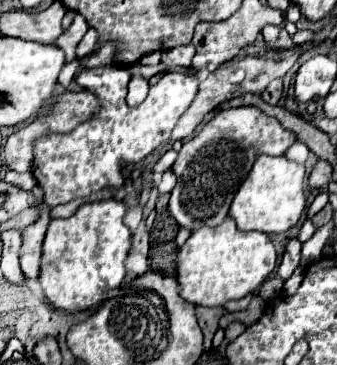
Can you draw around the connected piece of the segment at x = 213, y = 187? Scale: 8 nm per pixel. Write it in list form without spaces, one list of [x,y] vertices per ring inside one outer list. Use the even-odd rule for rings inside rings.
[[[238,106],[238,108],[228,108],[218,112],[208,124],[204,124],[202,130],[198,130],[188,142],[184,142],[182,150],[178,152],[178,158],[172,166],[172,172],[178,176],[178,184],[170,194],[170,208],[168,208],[172,218],[178,222],[180,228],[186,228],[186,230],[196,230],[202,226],[218,226],[228,216],[234,194],[238,192],[240,184],[248,176],[254,160],[260,154],[282,156],[296,142],[298,138],[292,130],[284,128],[278,118],[266,116],[256,106]]]

